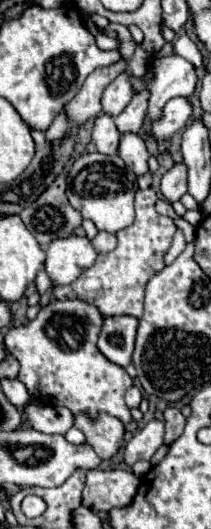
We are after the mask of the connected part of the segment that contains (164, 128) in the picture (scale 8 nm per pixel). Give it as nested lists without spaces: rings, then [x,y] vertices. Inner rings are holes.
[[[173,98],[169,100],[169,104],[165,104],[163,118],[157,120],[157,124],[153,124],[153,132],[161,152],[167,150],[171,136],[191,120],[191,114],[193,114],[193,106],[189,98]]]

